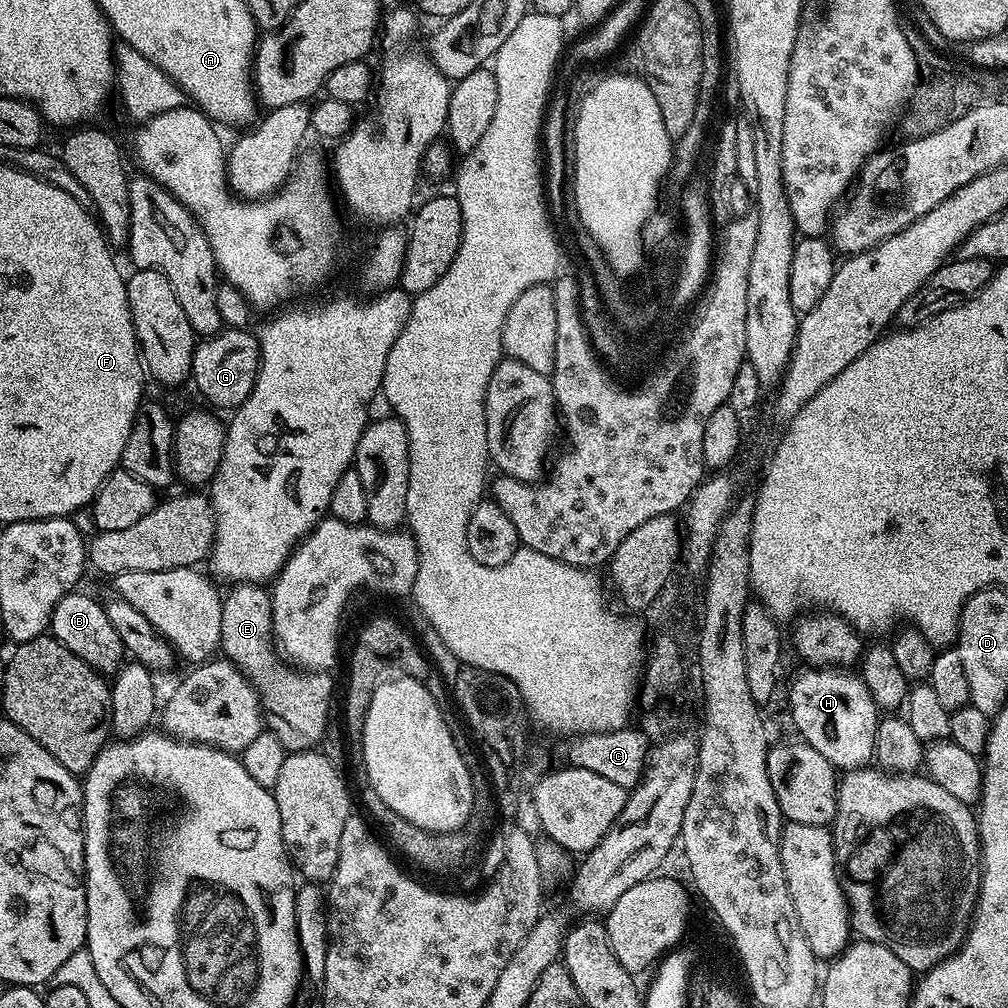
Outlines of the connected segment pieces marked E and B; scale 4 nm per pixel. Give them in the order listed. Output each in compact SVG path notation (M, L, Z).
M237 584L227 590L222 596L220 652L256 689L267 731L274 733L289 752L315 749L325 739L328 728L331 675L301 670L282 659L272 634L272 597L264 584Z
M80 591L68 592L58 602L58 606L54 606L50 625L51 635L55 636L58 642L62 642L62 646L66 646L70 654L78 654L78 658L82 658L82 662L90 665L95 672L105 678L111 678L126 660L122 638L118 638L110 618L106 618L104 604Z

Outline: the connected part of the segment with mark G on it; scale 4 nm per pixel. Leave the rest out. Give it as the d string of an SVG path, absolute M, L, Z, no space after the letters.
M224 328L215 336L201 339L197 343L192 355L190 380L191 383L196 383L197 390L213 404L209 404L213 409L235 410L242 402L246 402L246 398L250 398L250 390L254 390L254 382L258 378L258 370L260 369L260 341L253 333L252 336L250 333L248 328Z

